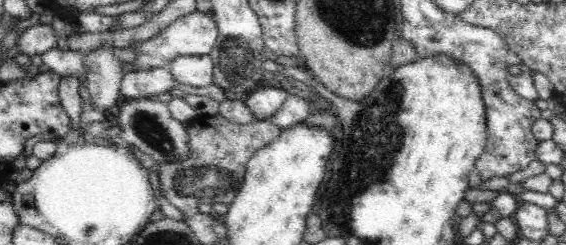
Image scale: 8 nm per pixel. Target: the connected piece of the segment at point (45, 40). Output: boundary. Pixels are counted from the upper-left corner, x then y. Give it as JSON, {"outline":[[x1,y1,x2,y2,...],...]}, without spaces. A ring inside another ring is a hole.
{"outline":[[49,18,42,23,27,28,17,43,17,49,29,56,46,53,57,48,57,34,52,28]]}

